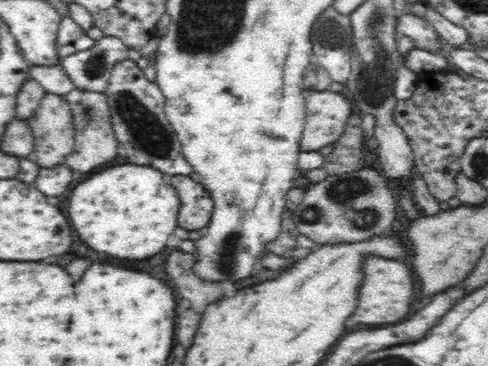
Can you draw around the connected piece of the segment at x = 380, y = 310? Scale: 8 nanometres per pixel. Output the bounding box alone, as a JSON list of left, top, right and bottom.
[351,256,415,324]

